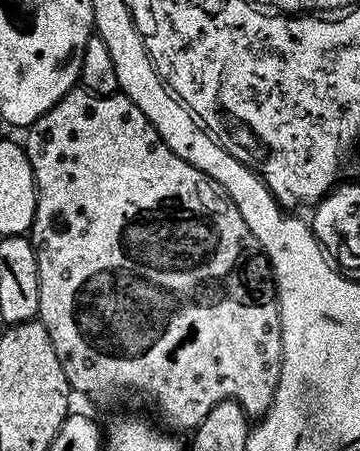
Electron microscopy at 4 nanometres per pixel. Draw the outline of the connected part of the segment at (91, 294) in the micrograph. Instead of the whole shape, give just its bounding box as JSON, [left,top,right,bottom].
[25,87,282,431]

